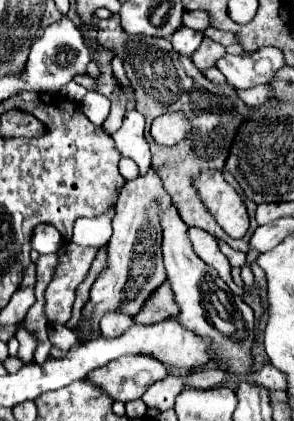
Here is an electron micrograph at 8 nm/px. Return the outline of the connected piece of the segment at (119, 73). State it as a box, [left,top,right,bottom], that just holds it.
[112,54,130,86]

